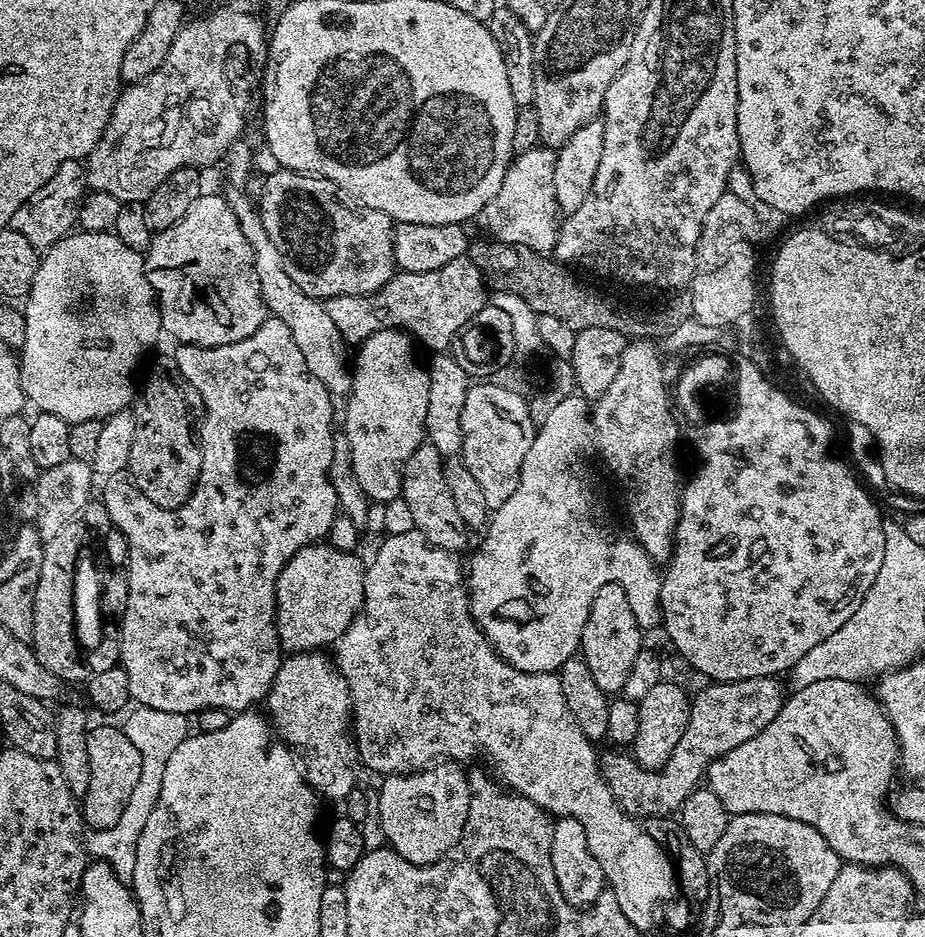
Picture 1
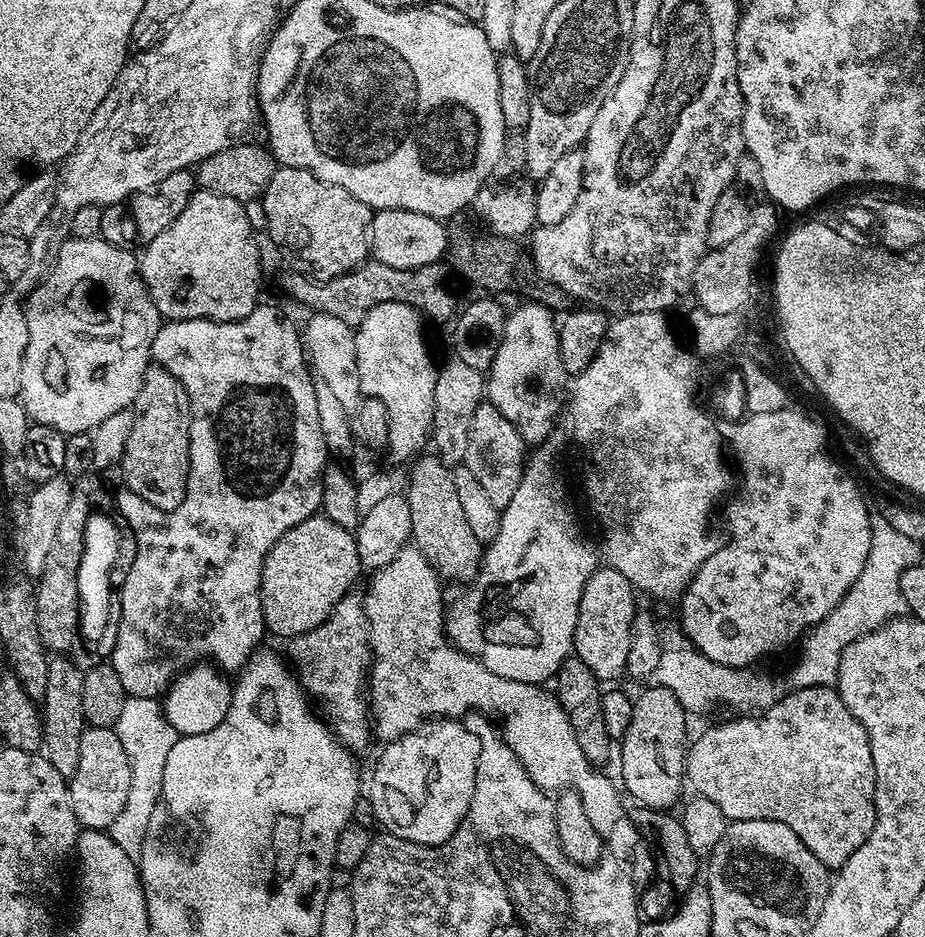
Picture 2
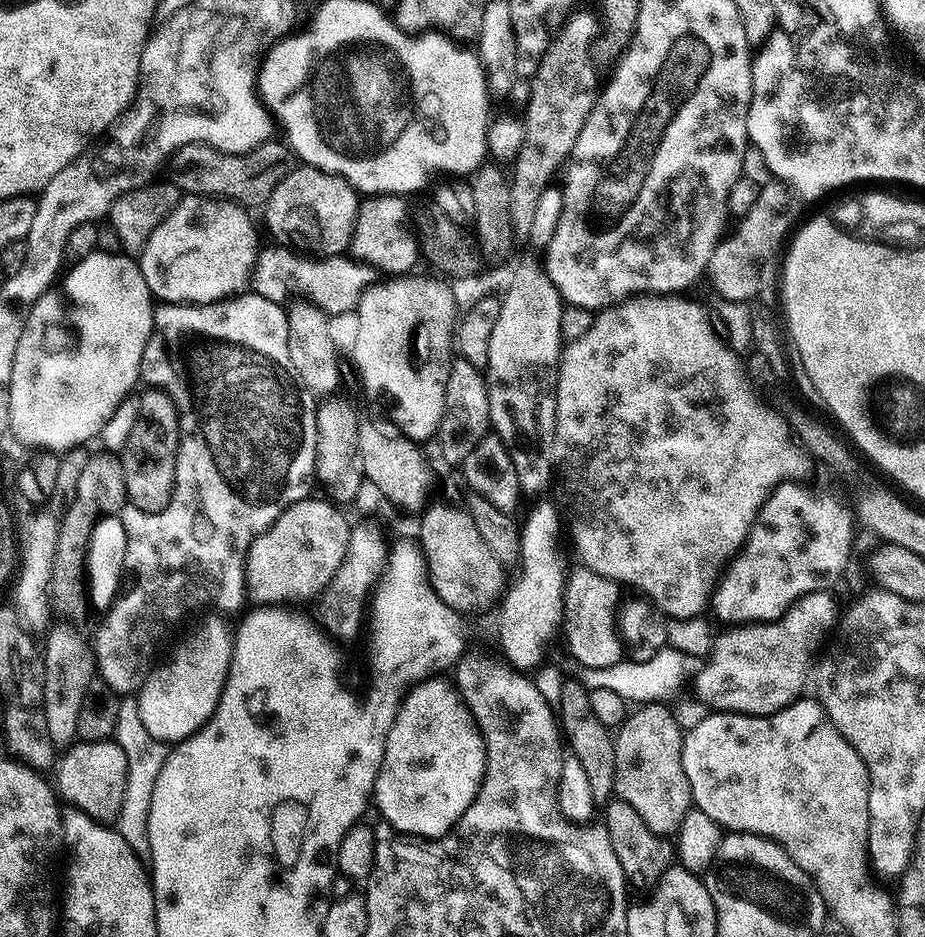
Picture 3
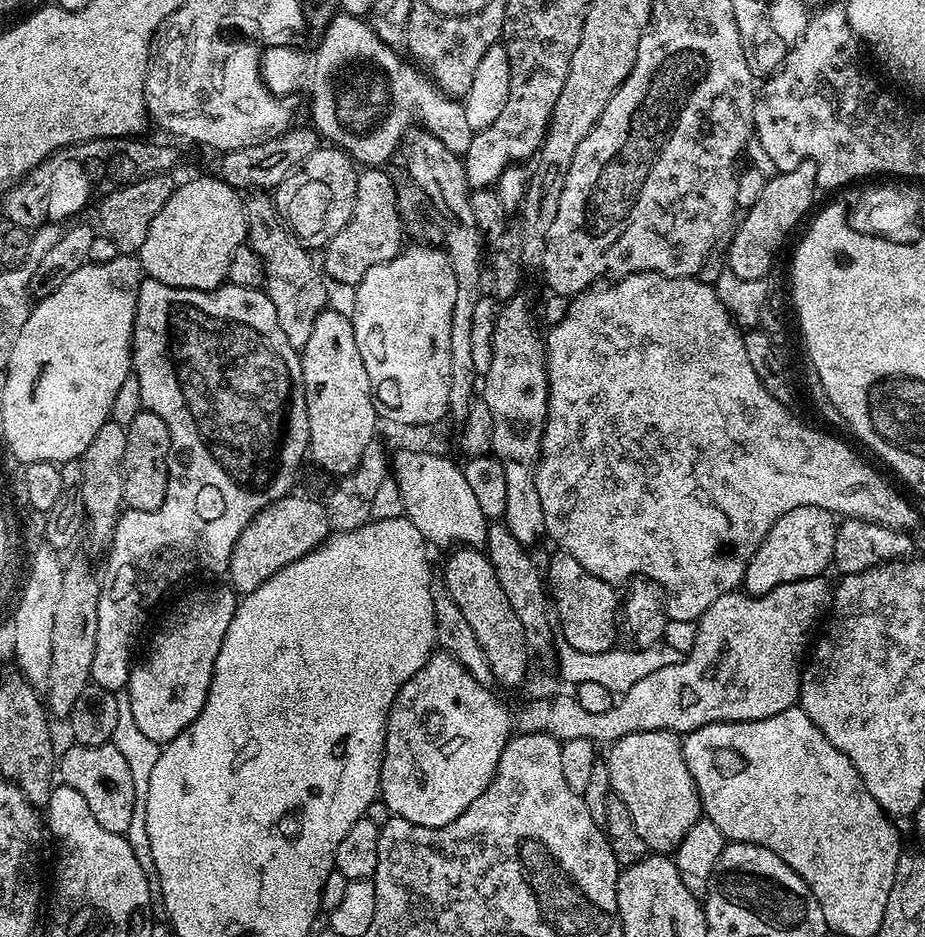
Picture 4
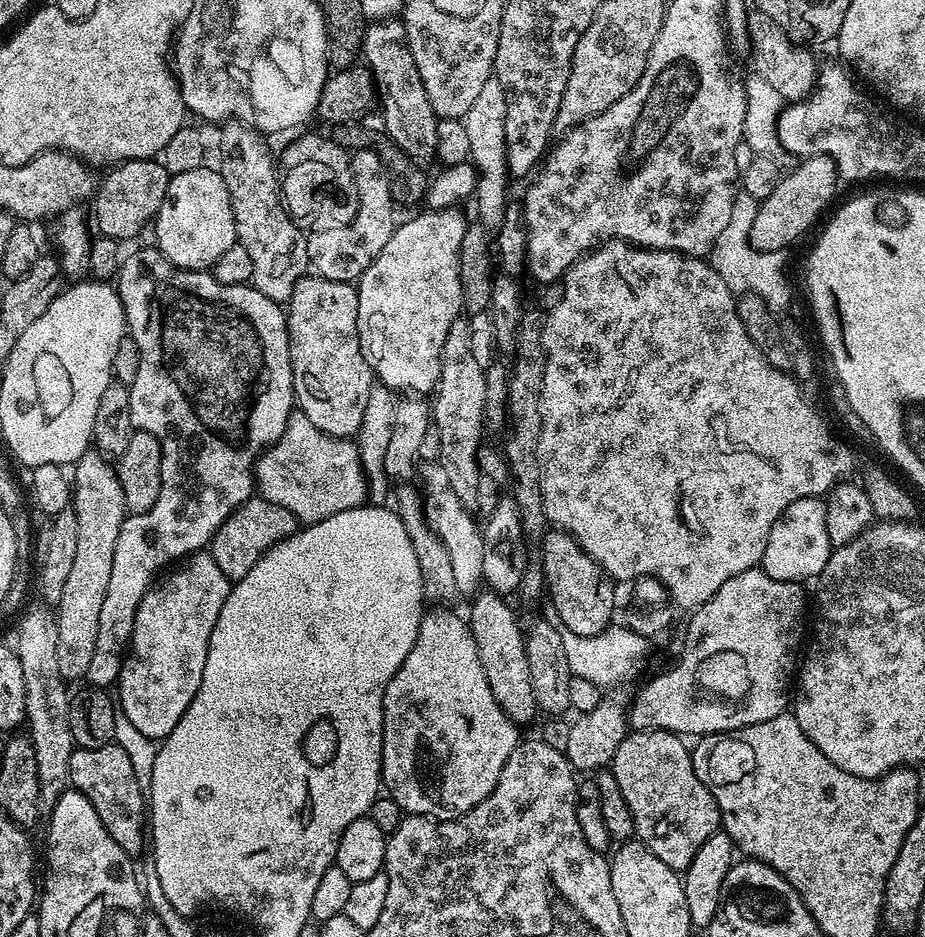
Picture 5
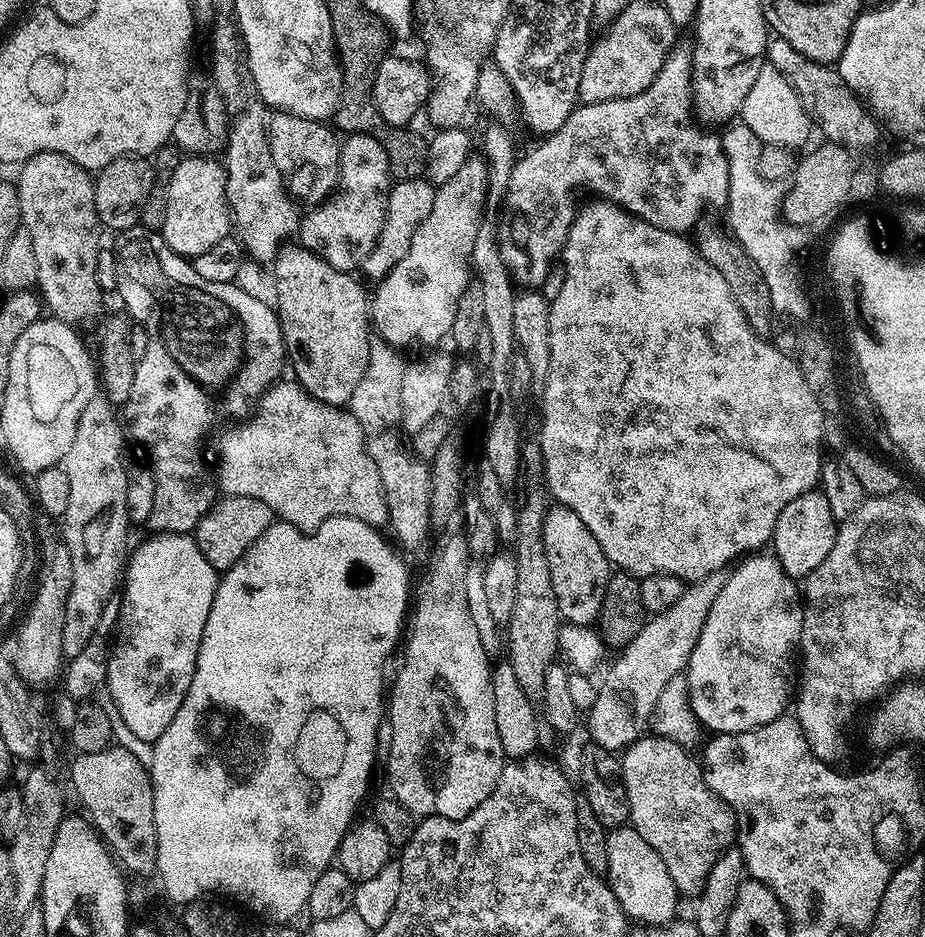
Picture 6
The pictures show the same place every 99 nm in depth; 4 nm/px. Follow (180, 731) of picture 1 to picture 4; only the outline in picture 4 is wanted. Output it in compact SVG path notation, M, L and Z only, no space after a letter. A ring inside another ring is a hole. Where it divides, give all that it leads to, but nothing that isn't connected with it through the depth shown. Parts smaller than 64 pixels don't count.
M127 698L118 699L118 726L114 726L114 734L110 742L121 752L122 758L126 758L130 774L134 778L134 794L136 795L134 818L130 820L126 835L130 842L130 850L134 850L134 858L138 858L138 866L142 866L142 870L146 874L146 882L150 886L150 898L153 905L160 906L163 905L164 899L160 889L158 870L154 866L154 854L150 854L150 834L146 834L146 798L150 794L150 777L154 771L154 765L160 757L162 746L154 738L146 738L146 734L142 734L138 722L134 722L134 714L130 714L130 702Z

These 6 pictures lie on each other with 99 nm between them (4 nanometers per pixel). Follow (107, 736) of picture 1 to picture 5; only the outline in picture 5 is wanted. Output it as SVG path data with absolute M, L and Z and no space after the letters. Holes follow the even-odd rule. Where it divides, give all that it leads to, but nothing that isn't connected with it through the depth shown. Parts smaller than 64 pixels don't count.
M114 742L101 748L73 747L70 754L71 787L90 798L90 806L98 810L98 818L102 818L102 826L129 854L145 851L146 848L146 793L138 786L138 777L134 774L134 766L130 766L130 758L126 758L126 750L122 750Z

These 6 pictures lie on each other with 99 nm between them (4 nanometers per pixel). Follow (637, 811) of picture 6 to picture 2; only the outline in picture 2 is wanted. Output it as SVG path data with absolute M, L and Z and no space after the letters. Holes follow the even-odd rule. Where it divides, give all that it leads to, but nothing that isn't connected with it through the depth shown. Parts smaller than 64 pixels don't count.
M651 687L632 701L634 715L630 718L630 726L626 726L624 739L618 744L620 776L624 779L623 791L628 791L637 800L637 805L668 810L676 799L681 799L680 787L686 784L684 735L688 732L689 717L670 690Z

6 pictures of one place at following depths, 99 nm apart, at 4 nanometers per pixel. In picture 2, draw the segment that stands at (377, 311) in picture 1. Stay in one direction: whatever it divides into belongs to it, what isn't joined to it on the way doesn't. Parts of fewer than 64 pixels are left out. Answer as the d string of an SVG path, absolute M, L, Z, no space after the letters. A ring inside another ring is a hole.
M372 258L360 267L353 268L345 276L323 282L313 282L308 277L291 270L285 273L280 284L290 295L297 296L304 304L309 304L309 309L325 312L334 318L342 318L342 322L353 326L359 325L362 317L373 306L391 300L396 304L410 305L429 321L430 319L451 321L458 308L458 303L456 304L451 290L448 289L447 280L450 272L443 263L422 266L414 270L394 270L394 266L386 266Z

